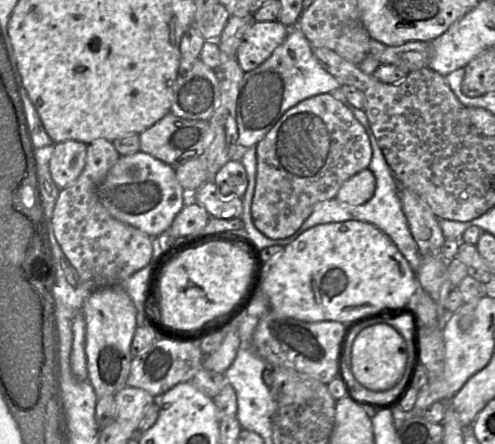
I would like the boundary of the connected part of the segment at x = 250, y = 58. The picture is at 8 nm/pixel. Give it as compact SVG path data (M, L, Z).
M278 20L255 22L246 30L237 50L236 58L244 73L249 72L265 60L283 43L289 28Z

